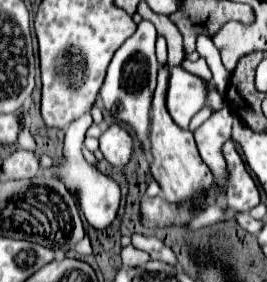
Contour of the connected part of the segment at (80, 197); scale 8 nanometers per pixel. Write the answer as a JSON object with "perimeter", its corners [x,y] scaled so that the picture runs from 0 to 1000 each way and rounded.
{"perimeter":[[[318,404],[296,426],[281,426],[273,447],[251,454],[243,504],[236,504],[236,553],[191,596],[169,596],[161,617],[191,617],[206,638],[228,638],[243,652],[243,667],[266,681],[266,695],[281,702],[281,716],[296,723],[303,752],[318,759],[318,780],[348,809],[393,816],[438,773],[446,723],[453,723],[453,667],[416,624],[371,610],[356,589],[341,589],[311,560],[311,496],[318,496],[318,468],[341,440],[348,440],[341,404]]]}

